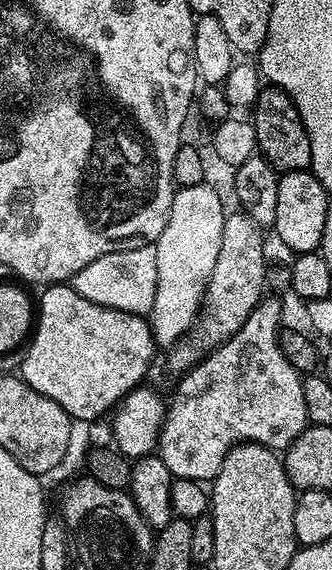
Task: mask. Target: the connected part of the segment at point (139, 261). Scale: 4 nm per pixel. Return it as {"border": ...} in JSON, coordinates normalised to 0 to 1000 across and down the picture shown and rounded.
{"border":[[[437,430],[407,437],[352,437],[325,447],[301,447],[301,454],[277,454],[277,461],[253,468],[253,475],[241,475],[217,488],[217,498],[229,512],[253,518],[253,525],[301,539],[325,539],[437,558],[458,546],[458,532],[470,525],[464,430]]]}

